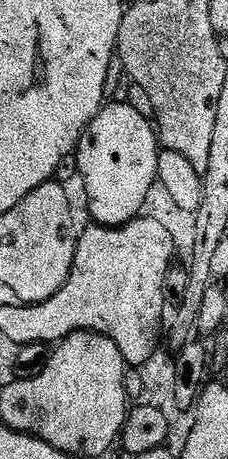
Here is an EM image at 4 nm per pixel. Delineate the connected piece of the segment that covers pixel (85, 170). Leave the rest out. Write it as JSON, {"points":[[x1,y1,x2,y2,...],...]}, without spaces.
{"points":[[126,103,103,106,87,122,76,148,76,175,78,179,82,178,82,187,86,190,86,207,97,226,123,227,139,214,138,206,146,195,146,147,153,143,156,143,156,135,147,116,145,119,136,108,129,107]]}

